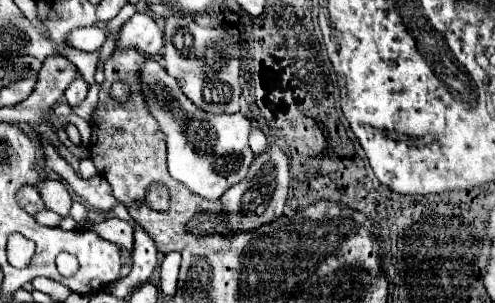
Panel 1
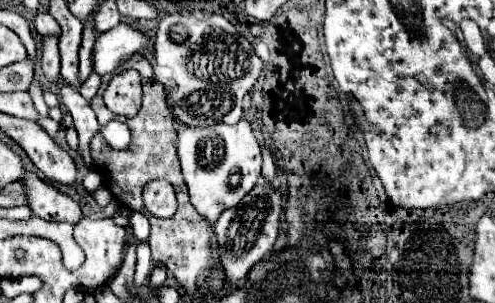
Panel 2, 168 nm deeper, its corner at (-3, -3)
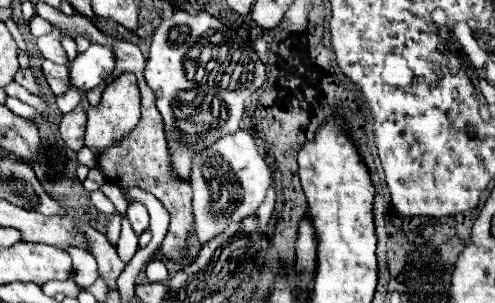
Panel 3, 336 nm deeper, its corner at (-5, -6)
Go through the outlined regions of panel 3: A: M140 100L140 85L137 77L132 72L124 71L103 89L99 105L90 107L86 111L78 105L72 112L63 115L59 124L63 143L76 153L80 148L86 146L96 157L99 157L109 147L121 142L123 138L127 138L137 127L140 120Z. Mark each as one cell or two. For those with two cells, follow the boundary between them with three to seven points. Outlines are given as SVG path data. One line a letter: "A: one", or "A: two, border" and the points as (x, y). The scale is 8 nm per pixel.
A: two, border (86, 110), (83, 135), (84, 145)

